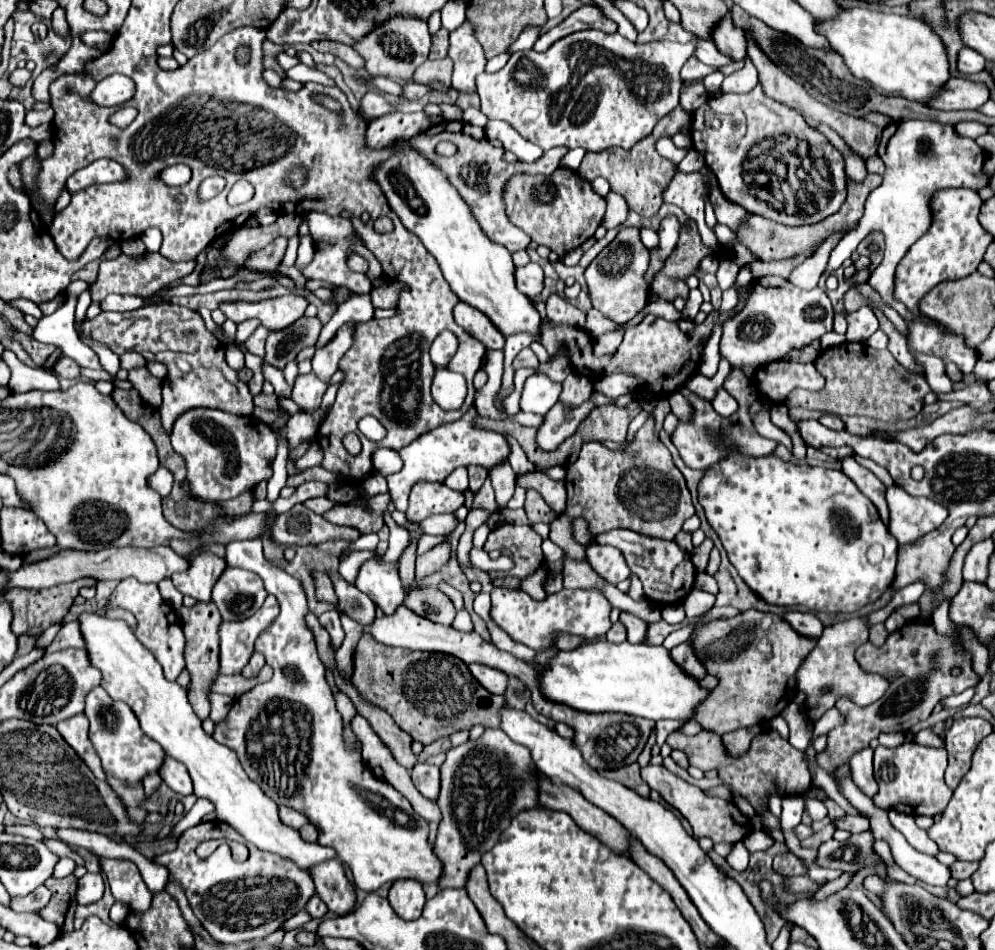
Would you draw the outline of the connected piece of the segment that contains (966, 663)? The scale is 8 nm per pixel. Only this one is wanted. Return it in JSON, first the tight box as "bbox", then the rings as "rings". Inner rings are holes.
{"bbox":[817,620,979,774],"rings":[[[915,620],[907,622],[901,630],[889,634],[887,642],[881,648],[875,648],[871,642],[857,648],[855,660],[865,672],[879,672],[887,678],[891,678],[891,688],[887,694],[865,708],[839,708],[841,714],[845,714],[845,724],[839,728],[833,728],[827,736],[827,748],[825,752],[817,752],[817,764],[831,774],[831,768],[837,768],[837,764],[847,764],[853,754],[867,748],[873,738],[877,738],[881,732],[907,732],[917,722],[925,720],[933,706],[953,694],[961,694],[965,688],[975,686],[979,680],[975,672],[971,670],[971,658],[967,652],[955,654],[951,648],[951,638],[945,634],[937,634],[933,624],[919,624]],[[933,654],[941,654],[937,668],[931,662]],[[959,666],[961,674],[953,676],[951,668]]]}

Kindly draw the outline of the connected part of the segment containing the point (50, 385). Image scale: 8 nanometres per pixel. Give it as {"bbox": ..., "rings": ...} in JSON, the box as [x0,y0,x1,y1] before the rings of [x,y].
{"bbox":[3,350,61,392],"rings":[[[5,350],[3,360],[11,368],[9,388],[11,392],[27,392],[27,390],[61,390],[61,384],[55,374],[45,372],[43,368],[33,368],[23,364],[11,350]]]}

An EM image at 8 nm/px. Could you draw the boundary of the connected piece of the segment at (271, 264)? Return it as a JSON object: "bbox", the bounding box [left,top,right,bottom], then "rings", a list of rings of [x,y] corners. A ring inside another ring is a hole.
{"bbox":[247,236,287,270],"rings":[[[279,236],[267,248],[255,252],[247,260],[247,266],[255,268],[255,270],[277,270],[277,266],[281,264],[281,260],[285,256],[285,248],[287,248],[287,238]]]}

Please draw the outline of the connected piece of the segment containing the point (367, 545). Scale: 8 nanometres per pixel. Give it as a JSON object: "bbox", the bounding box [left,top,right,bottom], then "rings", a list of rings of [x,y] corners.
{"bbox":[339,534,377,558],"rings":[[[363,534],[363,536],[359,536],[355,542],[351,542],[345,550],[343,550],[343,554],[339,556],[339,558],[345,558],[345,556],[349,556],[351,552],[357,552],[357,550],[375,550],[377,548],[377,534]]]}

